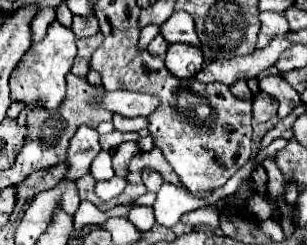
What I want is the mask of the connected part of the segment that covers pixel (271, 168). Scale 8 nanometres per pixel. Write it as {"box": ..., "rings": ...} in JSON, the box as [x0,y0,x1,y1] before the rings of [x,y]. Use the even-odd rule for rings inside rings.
{"box":[263,156,287,196],"rings":[[[267,156],[267,158],[263,160],[263,168],[267,170],[267,176],[269,176],[267,192],[269,192],[269,196],[283,196],[285,190],[287,190],[287,180],[283,178],[283,174],[281,174],[281,170],[277,168],[277,164],[275,164],[273,158],[275,158],[275,156]]]}

